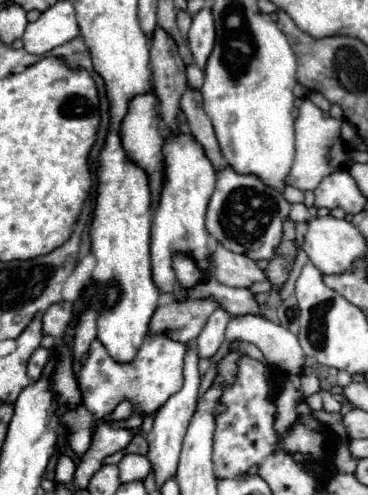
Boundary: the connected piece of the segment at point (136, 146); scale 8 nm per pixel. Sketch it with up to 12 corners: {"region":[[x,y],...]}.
{"region":[[154,93],[130,101],[122,145],[150,175],[162,187],[162,133]]}

